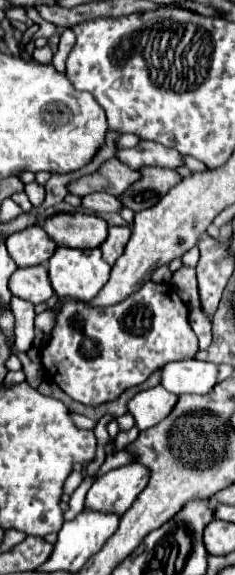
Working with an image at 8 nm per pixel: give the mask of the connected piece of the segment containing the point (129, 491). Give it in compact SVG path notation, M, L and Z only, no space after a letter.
M136 462L110 470L92 484L86 494L84 508L122 516L148 484L148 474L150 472Z

